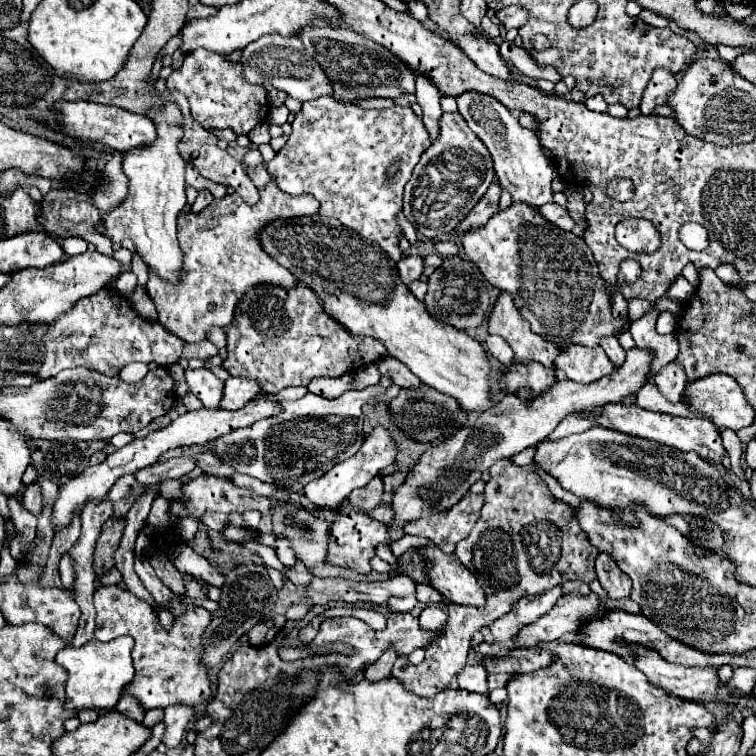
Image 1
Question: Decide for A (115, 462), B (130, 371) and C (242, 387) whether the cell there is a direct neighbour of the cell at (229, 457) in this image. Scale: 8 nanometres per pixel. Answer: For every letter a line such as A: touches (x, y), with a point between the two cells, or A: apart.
A: touches (250, 424)
B: apart
C: apart

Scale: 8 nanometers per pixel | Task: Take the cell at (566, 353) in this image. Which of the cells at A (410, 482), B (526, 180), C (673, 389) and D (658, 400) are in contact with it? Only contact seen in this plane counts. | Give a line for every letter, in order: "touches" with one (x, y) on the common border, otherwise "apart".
A: touches (589, 382)
B: apart
C: apart
D: apart

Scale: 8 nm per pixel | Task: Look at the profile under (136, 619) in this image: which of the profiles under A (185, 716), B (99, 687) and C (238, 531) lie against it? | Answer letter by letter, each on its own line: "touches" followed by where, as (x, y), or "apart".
A: touches (182, 704)
B: touches (130, 655)
C: apart

